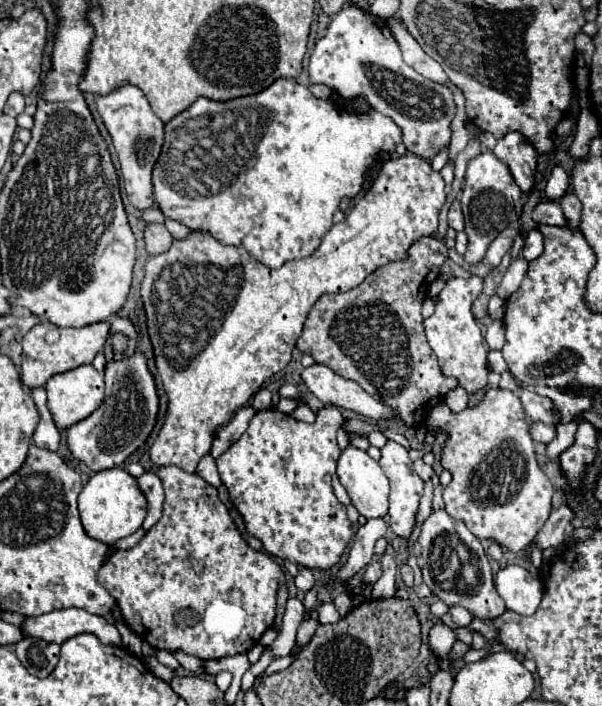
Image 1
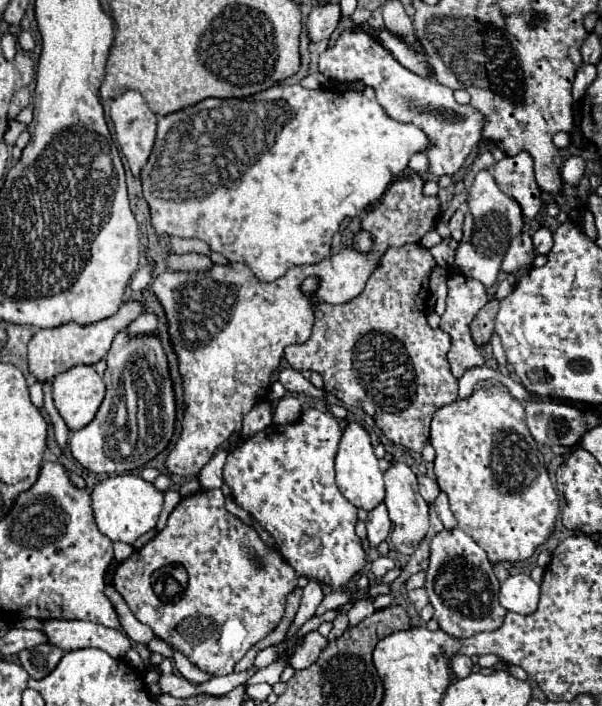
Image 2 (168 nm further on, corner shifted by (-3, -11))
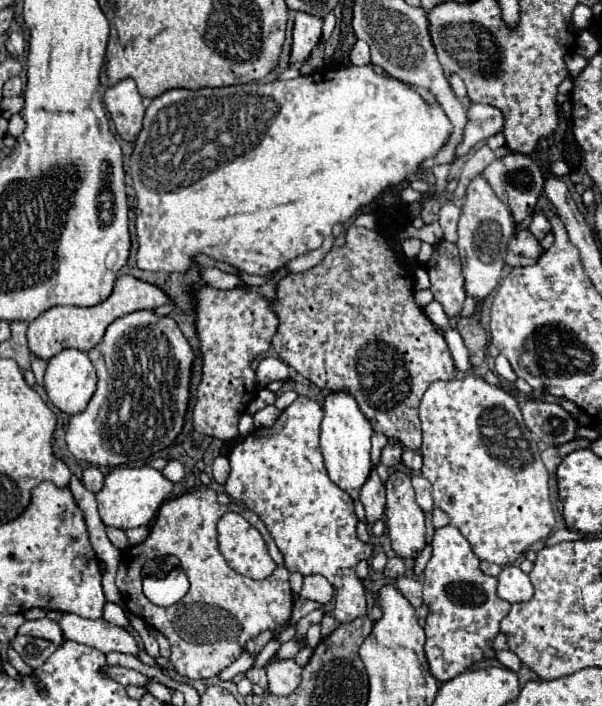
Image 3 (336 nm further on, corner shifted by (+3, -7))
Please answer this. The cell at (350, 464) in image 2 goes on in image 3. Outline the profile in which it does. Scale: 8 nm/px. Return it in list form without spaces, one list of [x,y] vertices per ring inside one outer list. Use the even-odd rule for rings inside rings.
[[[333,391],[323,399],[323,421],[321,421],[321,449],[325,467],[333,483],[337,483],[353,499],[359,499],[361,485],[371,473],[371,423],[361,413],[355,397],[349,391]]]

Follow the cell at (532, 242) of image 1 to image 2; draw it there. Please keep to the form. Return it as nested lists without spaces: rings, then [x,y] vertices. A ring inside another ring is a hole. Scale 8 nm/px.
[[[541,227],[539,231],[533,233],[533,247],[535,247],[535,255],[547,255],[553,247],[553,235],[549,229]]]

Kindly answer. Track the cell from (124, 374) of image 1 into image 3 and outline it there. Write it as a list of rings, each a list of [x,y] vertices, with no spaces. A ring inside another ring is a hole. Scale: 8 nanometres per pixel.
[[[135,311],[115,319],[107,327],[103,341],[97,347],[107,367],[107,379],[105,385],[97,385],[97,391],[91,397],[87,409],[71,417],[65,437],[67,447],[77,459],[93,465],[117,467],[131,461],[145,461],[157,451],[169,447],[183,429],[195,351],[171,317],[161,317],[153,311]]]

